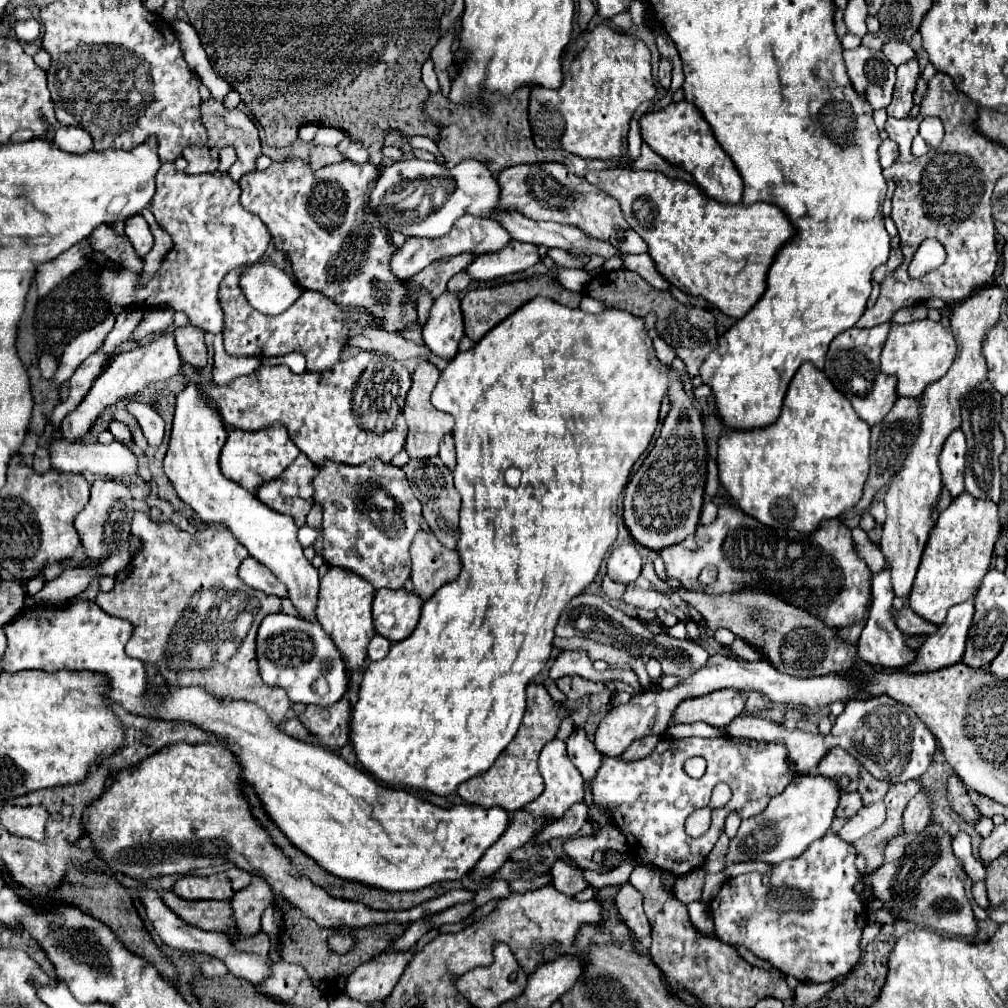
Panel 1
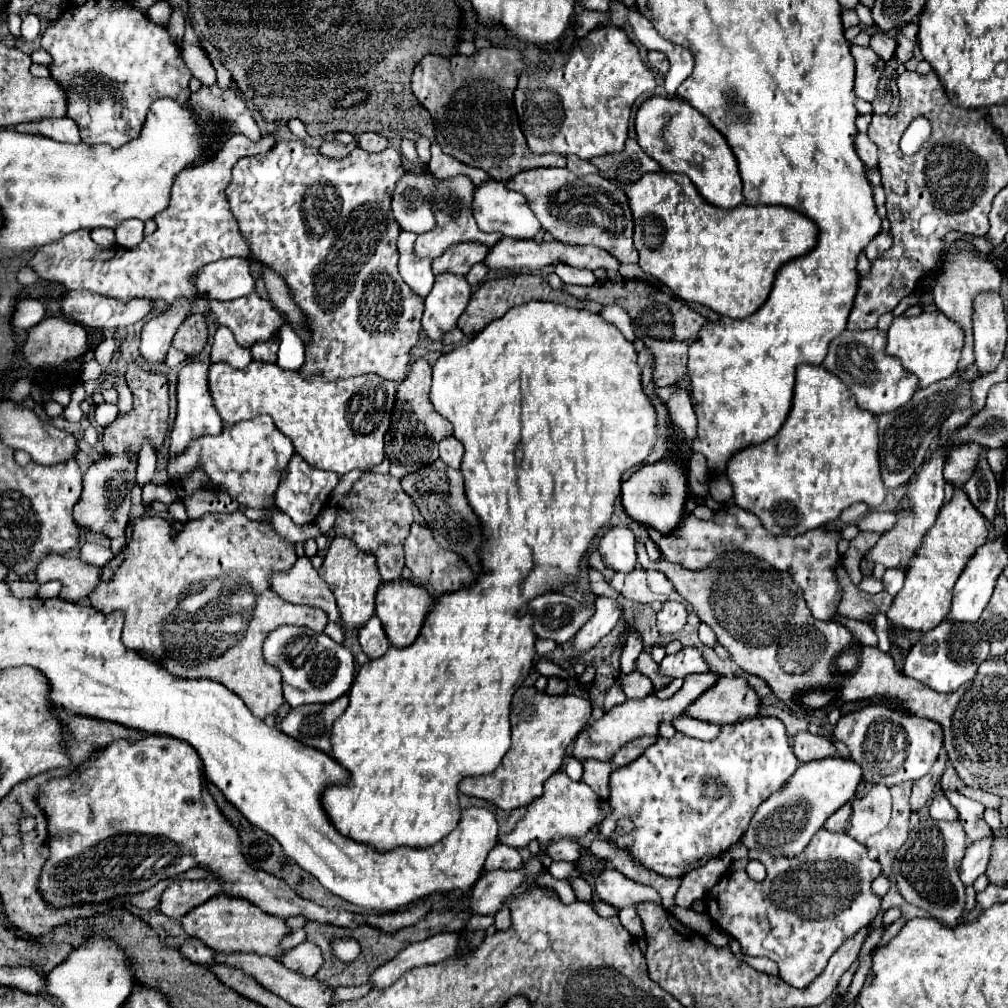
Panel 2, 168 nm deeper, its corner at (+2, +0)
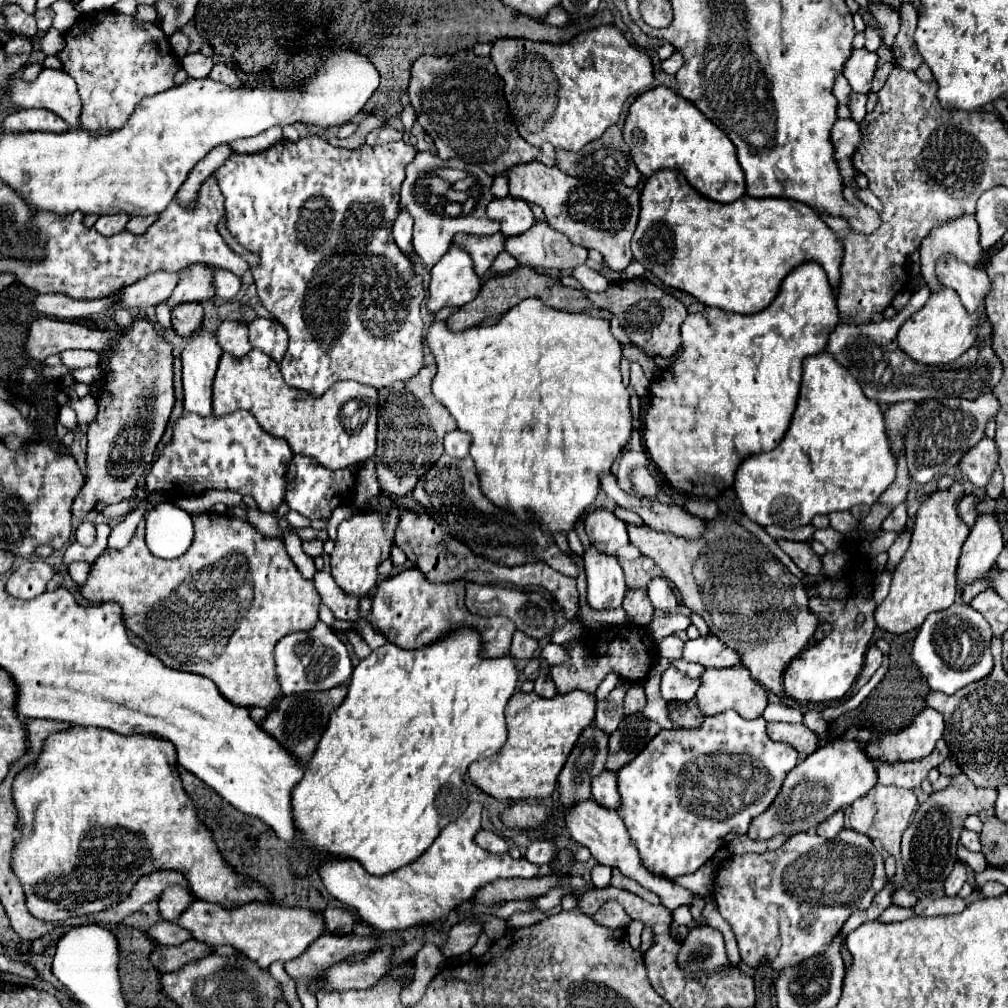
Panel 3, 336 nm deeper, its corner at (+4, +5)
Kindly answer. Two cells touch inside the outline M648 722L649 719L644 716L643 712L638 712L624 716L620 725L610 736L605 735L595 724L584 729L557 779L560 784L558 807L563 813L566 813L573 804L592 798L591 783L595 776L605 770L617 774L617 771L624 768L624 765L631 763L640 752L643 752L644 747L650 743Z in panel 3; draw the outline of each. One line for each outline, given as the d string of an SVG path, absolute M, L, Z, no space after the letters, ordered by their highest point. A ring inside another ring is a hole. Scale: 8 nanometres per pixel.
M643 712L624 716L620 725L609 736L605 770L617 774L643 752L650 743L648 738L649 719Z
M595 724L588 726L580 735L557 779L560 784L560 787L558 787L558 807L563 813L566 813L573 804L592 798L592 779L605 771L608 742L609 735L605 735Z

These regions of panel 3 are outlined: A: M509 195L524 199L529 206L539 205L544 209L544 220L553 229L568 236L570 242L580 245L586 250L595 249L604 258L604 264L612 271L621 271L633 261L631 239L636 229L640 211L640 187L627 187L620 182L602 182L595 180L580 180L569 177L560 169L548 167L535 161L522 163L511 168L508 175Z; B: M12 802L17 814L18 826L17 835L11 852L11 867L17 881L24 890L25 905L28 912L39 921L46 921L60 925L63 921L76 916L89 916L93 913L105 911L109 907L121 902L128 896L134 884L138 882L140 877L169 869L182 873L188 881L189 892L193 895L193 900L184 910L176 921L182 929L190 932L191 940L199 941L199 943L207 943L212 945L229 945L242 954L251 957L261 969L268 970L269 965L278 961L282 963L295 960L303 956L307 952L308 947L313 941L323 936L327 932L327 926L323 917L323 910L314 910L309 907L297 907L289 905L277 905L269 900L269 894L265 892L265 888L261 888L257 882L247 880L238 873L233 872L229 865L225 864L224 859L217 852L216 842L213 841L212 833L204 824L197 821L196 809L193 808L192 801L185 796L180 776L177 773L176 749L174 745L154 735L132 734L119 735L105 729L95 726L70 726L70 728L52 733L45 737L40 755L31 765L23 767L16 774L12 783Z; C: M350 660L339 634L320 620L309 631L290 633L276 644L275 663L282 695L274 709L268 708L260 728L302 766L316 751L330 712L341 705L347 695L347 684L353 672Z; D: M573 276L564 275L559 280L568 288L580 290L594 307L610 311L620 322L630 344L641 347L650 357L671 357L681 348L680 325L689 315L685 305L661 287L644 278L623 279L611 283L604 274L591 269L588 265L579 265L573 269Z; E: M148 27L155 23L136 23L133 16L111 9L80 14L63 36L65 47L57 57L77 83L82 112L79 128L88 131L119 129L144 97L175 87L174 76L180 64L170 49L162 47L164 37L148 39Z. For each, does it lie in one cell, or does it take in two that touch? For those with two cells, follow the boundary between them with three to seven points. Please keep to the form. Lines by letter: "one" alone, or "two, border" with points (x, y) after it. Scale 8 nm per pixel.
A: one
B: two, border (194, 899), (217, 903), (225, 908), (234, 908), (252, 901), (269, 901)
C: two, border (346, 684), (337, 684), (326, 690), (307, 690), (282, 695)
D: two, border (573, 275), (579, 284), (588, 291), (602, 291), (611, 283)
E: one

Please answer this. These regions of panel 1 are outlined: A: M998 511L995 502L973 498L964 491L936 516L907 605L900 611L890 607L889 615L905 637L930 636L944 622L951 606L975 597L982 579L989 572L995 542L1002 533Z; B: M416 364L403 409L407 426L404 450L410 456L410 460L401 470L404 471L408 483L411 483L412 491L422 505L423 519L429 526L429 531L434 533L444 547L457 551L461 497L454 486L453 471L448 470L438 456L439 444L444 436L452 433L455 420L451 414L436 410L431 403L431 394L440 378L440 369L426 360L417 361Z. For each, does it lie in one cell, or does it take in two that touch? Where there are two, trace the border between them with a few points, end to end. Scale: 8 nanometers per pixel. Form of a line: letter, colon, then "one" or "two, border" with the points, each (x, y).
A: two, border (907, 604), (917, 615), (937, 626)
B: two, border (437, 456), (423, 457), (410, 459)

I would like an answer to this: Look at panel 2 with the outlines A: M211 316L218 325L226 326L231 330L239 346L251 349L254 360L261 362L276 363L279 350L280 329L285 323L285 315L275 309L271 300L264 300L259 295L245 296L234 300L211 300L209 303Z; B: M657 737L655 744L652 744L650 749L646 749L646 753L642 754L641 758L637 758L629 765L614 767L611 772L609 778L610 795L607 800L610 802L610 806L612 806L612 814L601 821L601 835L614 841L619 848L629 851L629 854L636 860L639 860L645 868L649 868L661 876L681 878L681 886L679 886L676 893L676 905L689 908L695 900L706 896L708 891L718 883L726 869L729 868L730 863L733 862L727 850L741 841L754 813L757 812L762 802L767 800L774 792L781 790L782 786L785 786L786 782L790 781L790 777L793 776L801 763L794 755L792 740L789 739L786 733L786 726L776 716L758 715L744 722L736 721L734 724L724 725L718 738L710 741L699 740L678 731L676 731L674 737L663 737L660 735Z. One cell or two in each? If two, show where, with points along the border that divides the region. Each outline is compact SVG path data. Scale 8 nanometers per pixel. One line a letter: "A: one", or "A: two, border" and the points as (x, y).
A: two, border (277, 337), (272, 337), (265, 342), (256, 343), (250, 348)
B: two, border (726, 853), (722, 852), (712, 857), (705, 864), (691, 869), (681, 879)

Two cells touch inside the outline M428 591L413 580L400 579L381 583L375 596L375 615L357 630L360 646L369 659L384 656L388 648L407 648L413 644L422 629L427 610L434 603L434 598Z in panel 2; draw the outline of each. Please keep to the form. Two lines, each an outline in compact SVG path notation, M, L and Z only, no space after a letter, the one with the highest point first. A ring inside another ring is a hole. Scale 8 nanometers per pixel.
M405 579L382 582L379 586L375 596L375 616L382 623L391 647L407 648L413 644L422 629L427 610L434 603L434 598L428 591L415 581Z
M375 615L357 632L360 646L369 659L382 657L388 648L391 648L390 641L388 641L384 628L382 628L382 623Z

